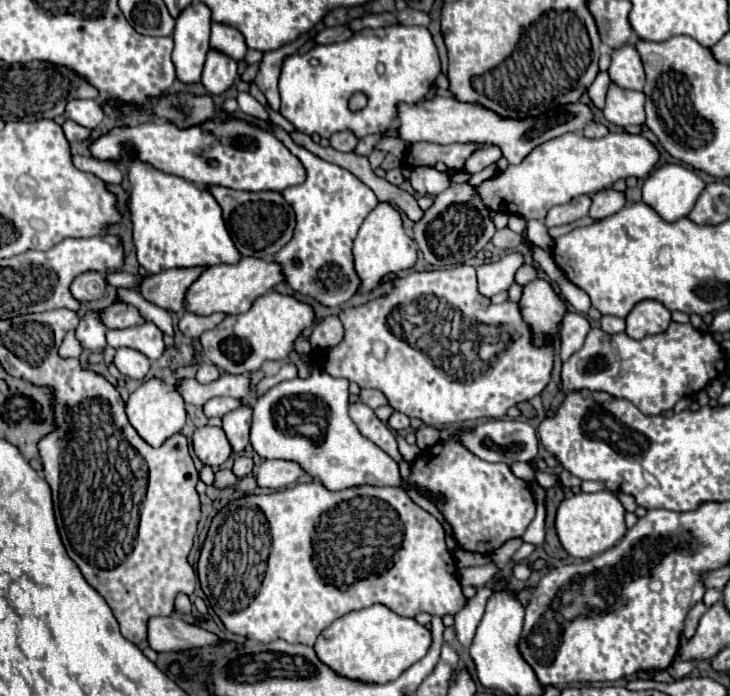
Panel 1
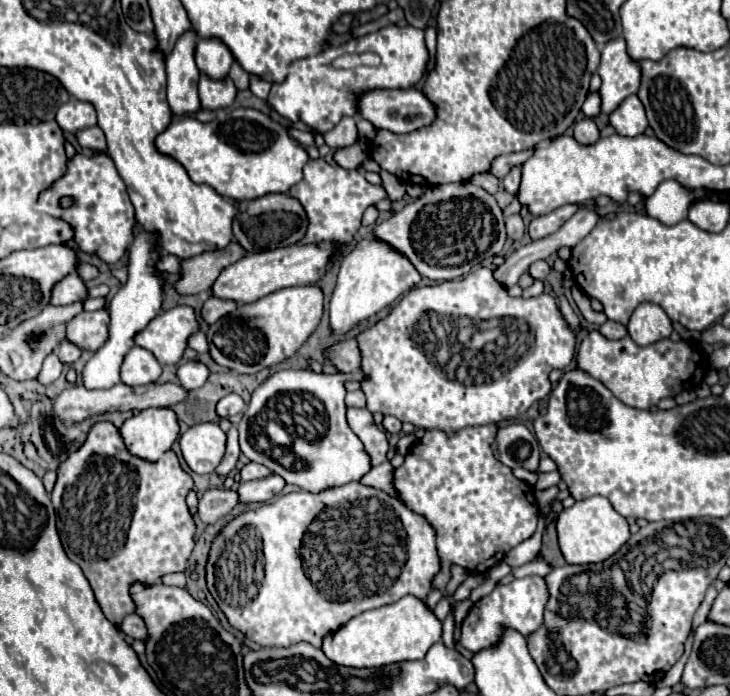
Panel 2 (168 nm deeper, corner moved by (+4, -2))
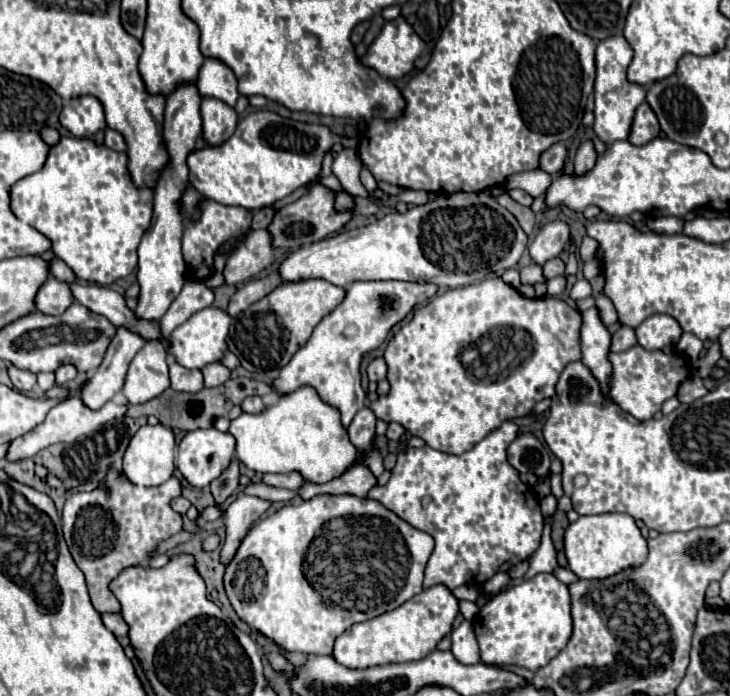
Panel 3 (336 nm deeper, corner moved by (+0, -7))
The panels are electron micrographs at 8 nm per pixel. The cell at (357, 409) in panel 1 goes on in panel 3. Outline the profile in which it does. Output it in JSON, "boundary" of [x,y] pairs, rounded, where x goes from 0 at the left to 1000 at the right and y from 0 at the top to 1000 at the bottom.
{"boundary":[[[496,586],[482,609],[477,612],[477,624],[482,638],[496,651],[501,658],[496,662],[500,670],[507,670],[512,684],[521,684],[526,678],[523,670],[523,655],[519,647],[512,641],[512,612],[515,612],[515,598],[507,586]]]}

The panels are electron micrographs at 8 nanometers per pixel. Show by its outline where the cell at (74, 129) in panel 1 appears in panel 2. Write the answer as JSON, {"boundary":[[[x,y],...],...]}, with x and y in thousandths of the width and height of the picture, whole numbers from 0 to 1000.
{"boundary":[[[132,180],[129,182],[118,182],[115,188],[104,188],[101,197],[104,197],[107,208],[115,211],[115,214],[126,214],[126,217],[142,217],[145,214],[142,191]]]}

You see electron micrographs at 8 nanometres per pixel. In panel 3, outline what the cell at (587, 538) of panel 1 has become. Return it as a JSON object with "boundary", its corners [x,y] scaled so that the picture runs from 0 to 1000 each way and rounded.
{"boundary":[[[816,739],[816,741],[795,741],[775,759],[773,787],[778,802],[778,816],[792,830],[825,833],[852,822],[855,816],[871,816],[882,810],[888,799],[885,773],[871,756],[868,744],[860,739]]]}

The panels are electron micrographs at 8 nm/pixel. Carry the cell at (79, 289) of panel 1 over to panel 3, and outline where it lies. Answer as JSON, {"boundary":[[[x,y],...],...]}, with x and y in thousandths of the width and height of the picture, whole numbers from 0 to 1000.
{"boundary":[[[66,399],[49,422],[49,445],[58,451],[82,451],[101,434],[96,411],[77,399]]]}

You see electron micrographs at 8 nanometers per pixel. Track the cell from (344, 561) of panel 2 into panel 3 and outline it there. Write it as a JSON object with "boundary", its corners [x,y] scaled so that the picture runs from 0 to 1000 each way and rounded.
{"boundary":[[[441,710],[441,713],[430,713],[425,718],[416,718],[414,724],[395,724],[389,730],[384,730],[381,736],[375,736],[373,741],[362,744],[359,750],[348,753],[345,761],[340,764],[340,770],[334,773],[334,779],[329,782],[321,805],[310,816],[307,845],[310,845],[310,853],[315,859],[318,874],[329,885],[329,891],[334,891],[342,902],[351,902],[353,908],[359,908],[362,914],[375,920],[378,928],[384,928],[384,931],[389,931],[395,937],[455,940],[458,920],[474,902],[479,902],[488,894],[499,894],[499,891],[515,888],[515,885],[521,885],[521,882],[526,882],[532,876],[540,876],[540,874],[545,874],[548,868],[553,868],[556,862],[562,862],[567,853],[573,853],[578,848],[581,813],[584,813],[584,807],[586,807],[586,802],[592,796],[592,787],[595,787],[595,776],[592,776],[589,767],[564,759],[559,750],[545,744],[540,736],[529,733],[515,718],[490,716],[490,713],[452,713],[452,710]]]}

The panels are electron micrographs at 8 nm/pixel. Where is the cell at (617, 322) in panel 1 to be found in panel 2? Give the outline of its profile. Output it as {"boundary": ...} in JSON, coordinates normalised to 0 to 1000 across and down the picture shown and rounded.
{"boundary":[[[830,461],[827,467],[819,470],[819,476],[830,484],[830,487],[852,487],[858,481],[858,470],[852,464],[844,461]]]}

